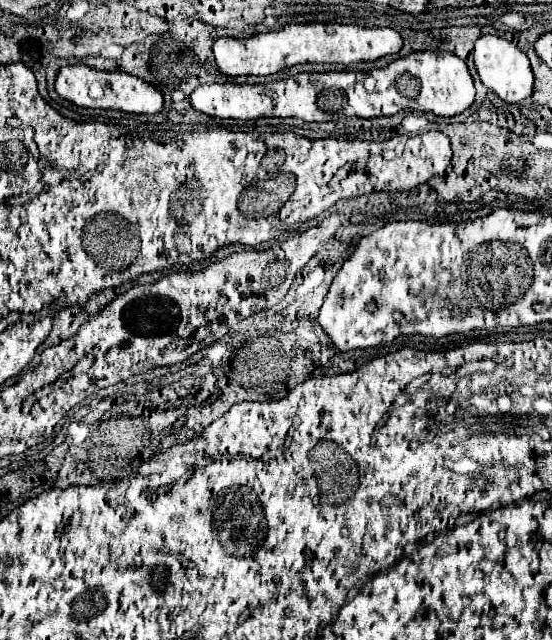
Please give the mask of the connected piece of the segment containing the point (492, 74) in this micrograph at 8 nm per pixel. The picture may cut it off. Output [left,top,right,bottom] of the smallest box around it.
[473,34,533,104]

